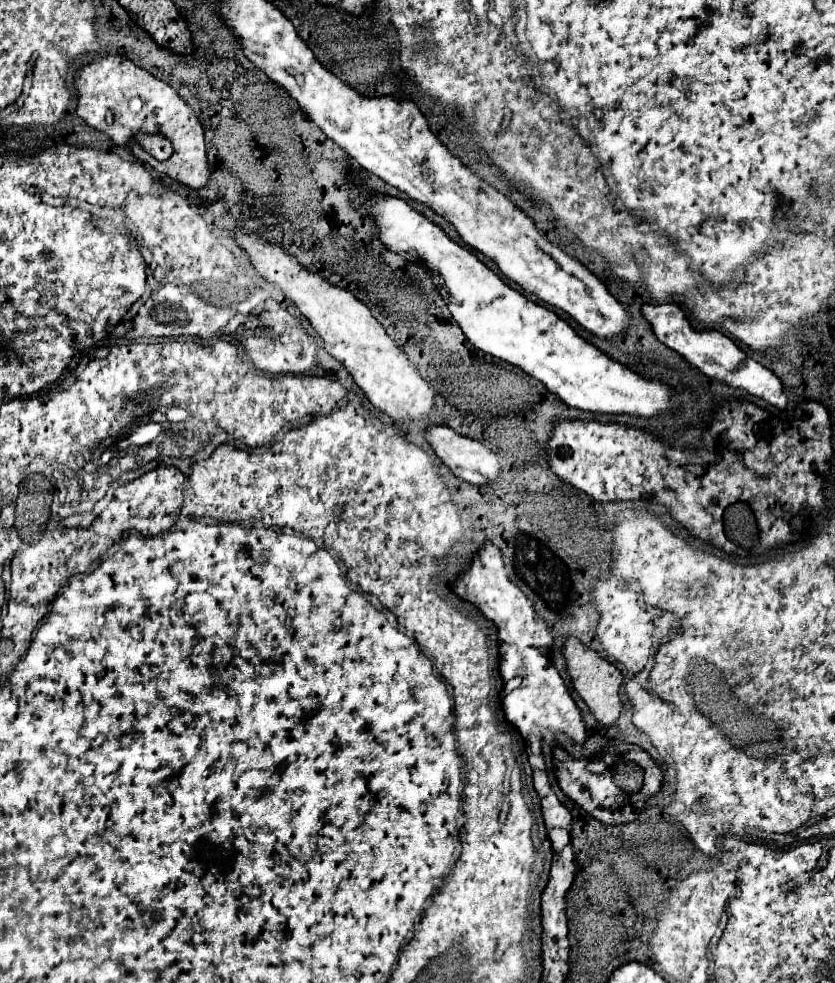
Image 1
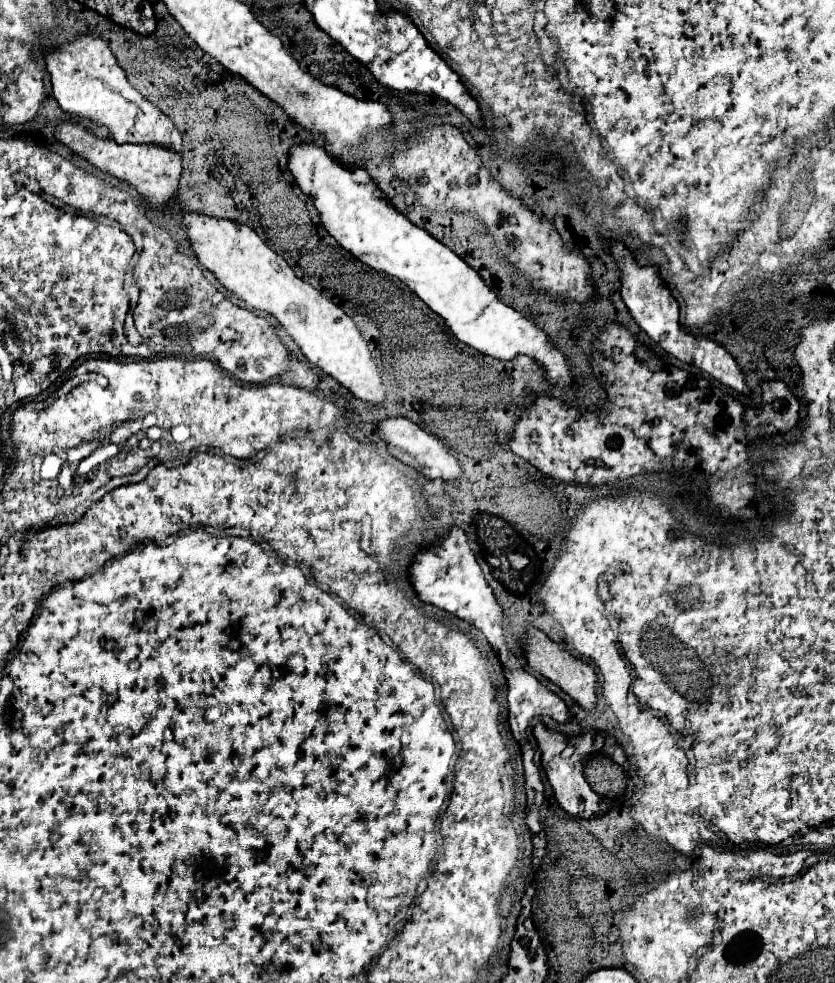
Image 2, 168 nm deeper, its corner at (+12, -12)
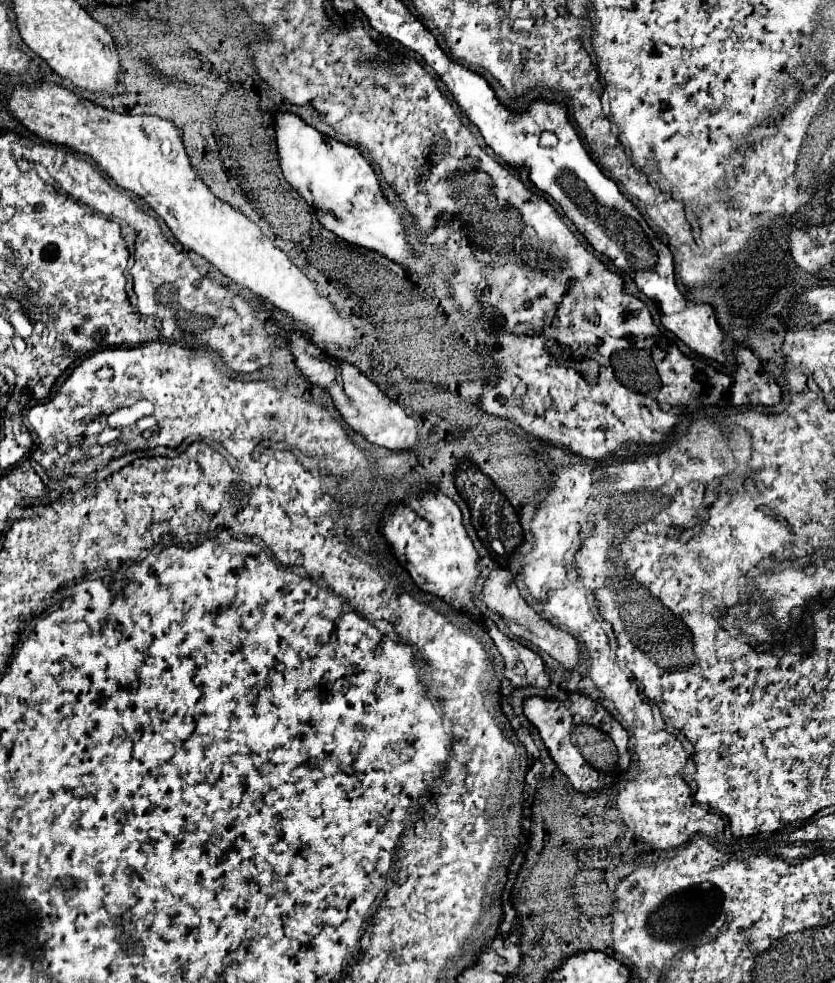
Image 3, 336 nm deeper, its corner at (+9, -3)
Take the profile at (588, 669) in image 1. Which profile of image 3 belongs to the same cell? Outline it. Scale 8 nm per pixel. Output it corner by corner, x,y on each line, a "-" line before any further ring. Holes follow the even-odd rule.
492,569
490,575
484,579
484,603
502,615
504,623
508,625
508,629
518,637
518,639
524,639
524,641
530,641
534,645
538,645
542,651
546,651
550,657
554,657
558,663
562,663
566,669
574,669
580,661
580,649
578,649
578,643
576,639
566,633
566,631
560,631
558,627
554,627
552,623
548,623
546,619
542,619
522,597
520,597
520,591
512,579
512,573
508,569

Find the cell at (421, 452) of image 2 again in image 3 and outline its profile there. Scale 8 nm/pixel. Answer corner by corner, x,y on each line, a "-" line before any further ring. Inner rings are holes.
292,331
292,357
296,369
310,381
310,385
324,389
336,411
342,415
342,419
358,433
362,433
370,443
400,451
400,449
414,449
416,445
416,421
404,413
404,409
390,401
364,373
360,373
354,365
336,361
334,357
328,357
316,343
306,339
300,331

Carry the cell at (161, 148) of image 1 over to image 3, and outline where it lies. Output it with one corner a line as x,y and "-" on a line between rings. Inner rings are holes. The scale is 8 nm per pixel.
40,83
38,87
16,87
12,91
12,97
8,99
8,111
14,115
18,123
22,123
26,129
30,129
34,135
42,137
44,141
50,143
60,143
68,145
80,153
90,155
102,171
106,171
116,185
122,189
132,191
134,195
142,197
170,227
174,237
190,251
198,253
206,261
210,261
220,273
236,281
238,285
254,291
256,295
268,299
274,303
278,309
286,311
292,315
296,321
304,321
312,329
312,341
322,345
322,343
332,343
344,349
350,349
352,339
356,337
356,329
350,321
342,319
330,301
314,291
314,285
310,279
286,257
284,251
280,251
260,229
256,223
252,223
246,215
230,207
228,203
220,201
200,179
196,169
192,169
190,159
184,151
182,139
176,131
176,127
170,121
164,121
154,115
128,115
128,113
116,113
110,109
104,109
84,97
78,97
76,93
68,91
62,85
54,83

